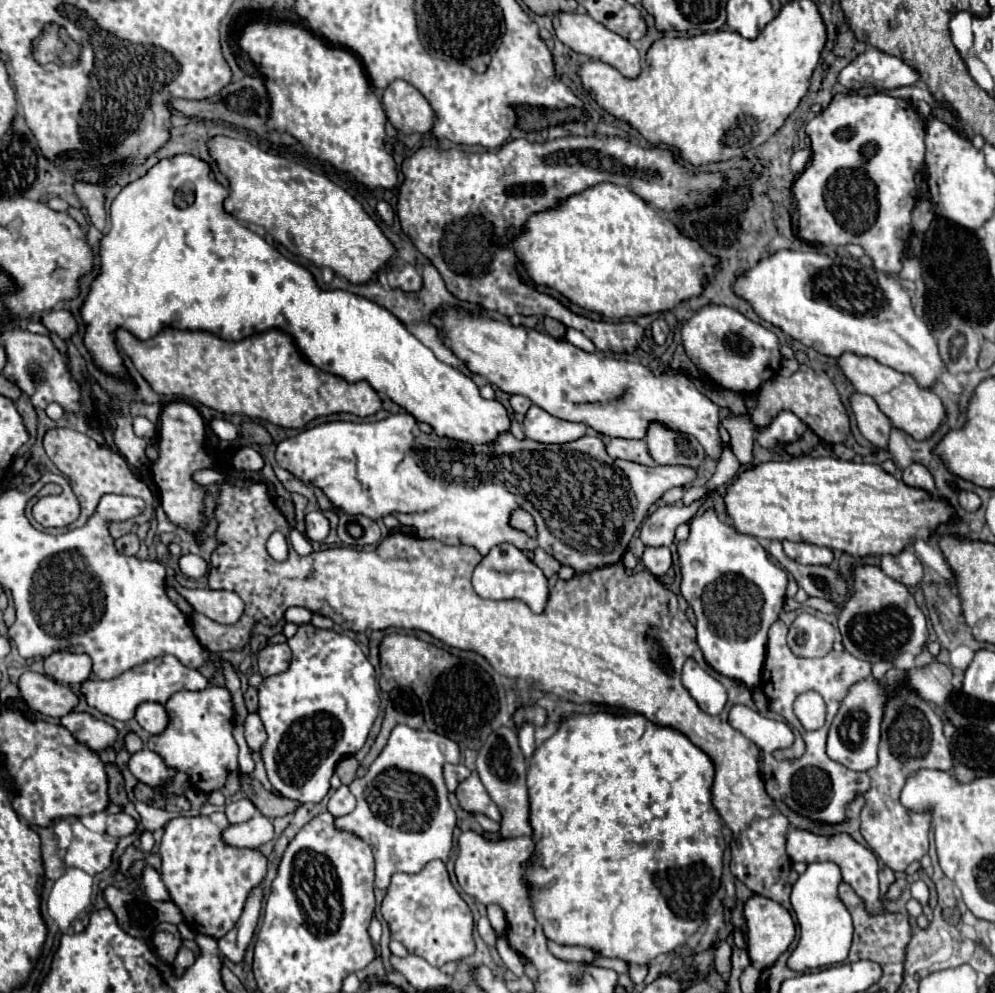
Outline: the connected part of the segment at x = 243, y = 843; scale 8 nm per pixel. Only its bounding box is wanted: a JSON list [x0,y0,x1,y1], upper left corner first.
[223,813,275,849]

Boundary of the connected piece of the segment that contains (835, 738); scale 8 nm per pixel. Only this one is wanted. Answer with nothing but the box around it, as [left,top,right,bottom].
[827,679,885,771]

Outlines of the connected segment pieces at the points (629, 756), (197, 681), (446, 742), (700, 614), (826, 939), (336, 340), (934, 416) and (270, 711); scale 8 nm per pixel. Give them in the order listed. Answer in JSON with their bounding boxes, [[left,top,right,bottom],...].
[[527,711,723,965],[81,655,207,721],[335,725,459,889],[677,509,787,687],[791,861,853,972],[81,155,509,443],[839,353,947,441],[259,623,379,803]]

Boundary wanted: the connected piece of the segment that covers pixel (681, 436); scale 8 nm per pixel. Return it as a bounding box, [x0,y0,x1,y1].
[647,423,705,469]

